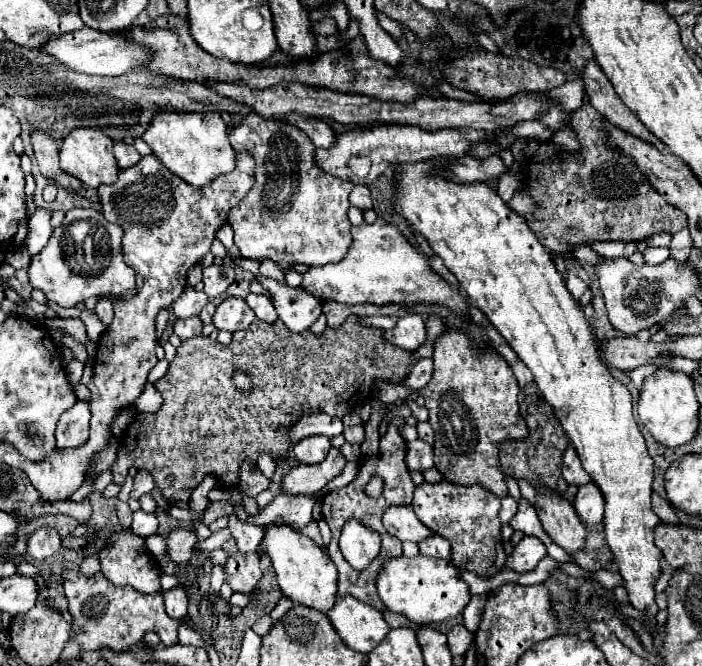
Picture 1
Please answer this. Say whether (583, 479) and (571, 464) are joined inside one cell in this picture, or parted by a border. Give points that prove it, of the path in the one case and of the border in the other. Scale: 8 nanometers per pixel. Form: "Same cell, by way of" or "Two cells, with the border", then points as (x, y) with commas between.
Same cell, by way of (577, 472)

